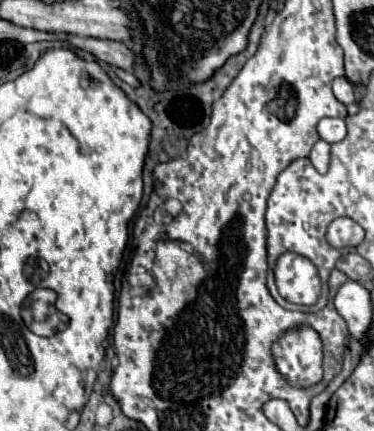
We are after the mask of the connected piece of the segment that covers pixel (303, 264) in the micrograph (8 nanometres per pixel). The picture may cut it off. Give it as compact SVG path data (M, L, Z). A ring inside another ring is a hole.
M287 252L277 260L275 282L279 294L293 304L313 306L321 294L321 280L311 260Z

